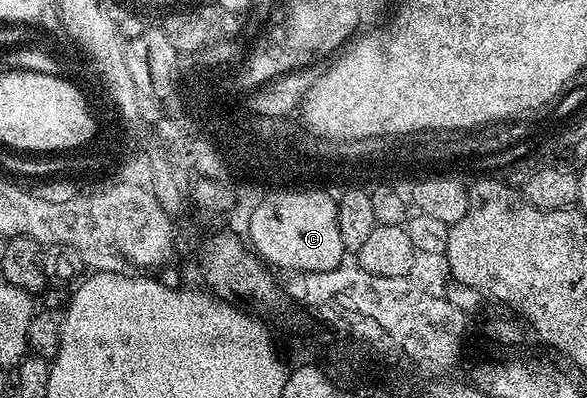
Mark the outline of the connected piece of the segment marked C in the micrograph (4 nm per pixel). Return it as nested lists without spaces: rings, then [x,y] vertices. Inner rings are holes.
[[[270,189],[261,196],[255,209],[249,212],[250,239],[248,243],[251,248],[267,264],[273,268],[283,267],[283,272],[311,271],[320,273],[328,269],[336,269],[343,266],[344,257],[348,252],[344,241],[340,241],[340,225],[336,225],[336,209],[338,204],[334,195],[327,195],[319,190],[313,189]]]

